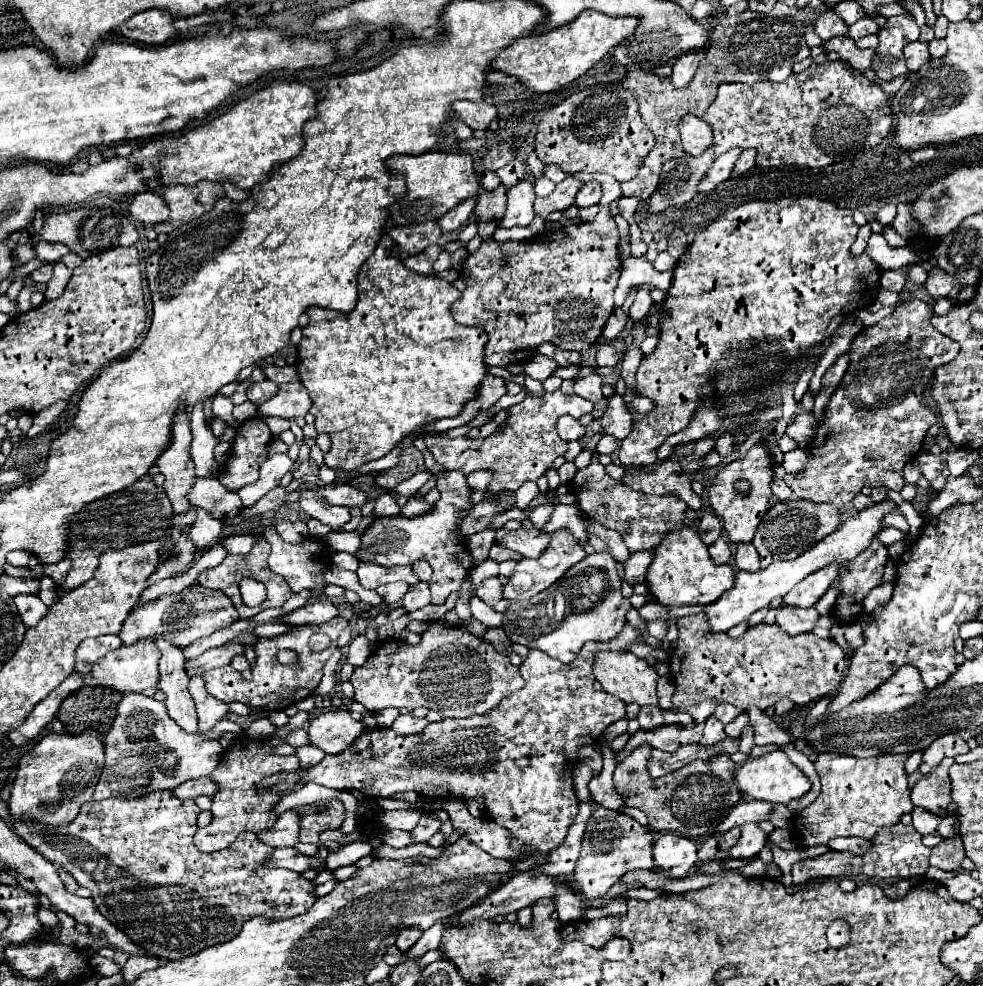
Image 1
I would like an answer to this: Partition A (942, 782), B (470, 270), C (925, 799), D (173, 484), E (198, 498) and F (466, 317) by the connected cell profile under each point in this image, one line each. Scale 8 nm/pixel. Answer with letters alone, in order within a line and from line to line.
A C
B F
D
E

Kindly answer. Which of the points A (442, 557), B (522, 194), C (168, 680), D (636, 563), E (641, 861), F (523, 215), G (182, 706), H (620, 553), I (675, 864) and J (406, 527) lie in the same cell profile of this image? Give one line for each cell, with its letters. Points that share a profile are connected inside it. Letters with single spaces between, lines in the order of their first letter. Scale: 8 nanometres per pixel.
A J
B F
C G
D
E
H
I

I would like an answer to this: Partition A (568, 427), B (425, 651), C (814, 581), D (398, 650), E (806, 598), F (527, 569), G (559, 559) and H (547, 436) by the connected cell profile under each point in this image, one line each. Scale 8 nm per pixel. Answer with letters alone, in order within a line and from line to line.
A
B D
C E
F G
H

